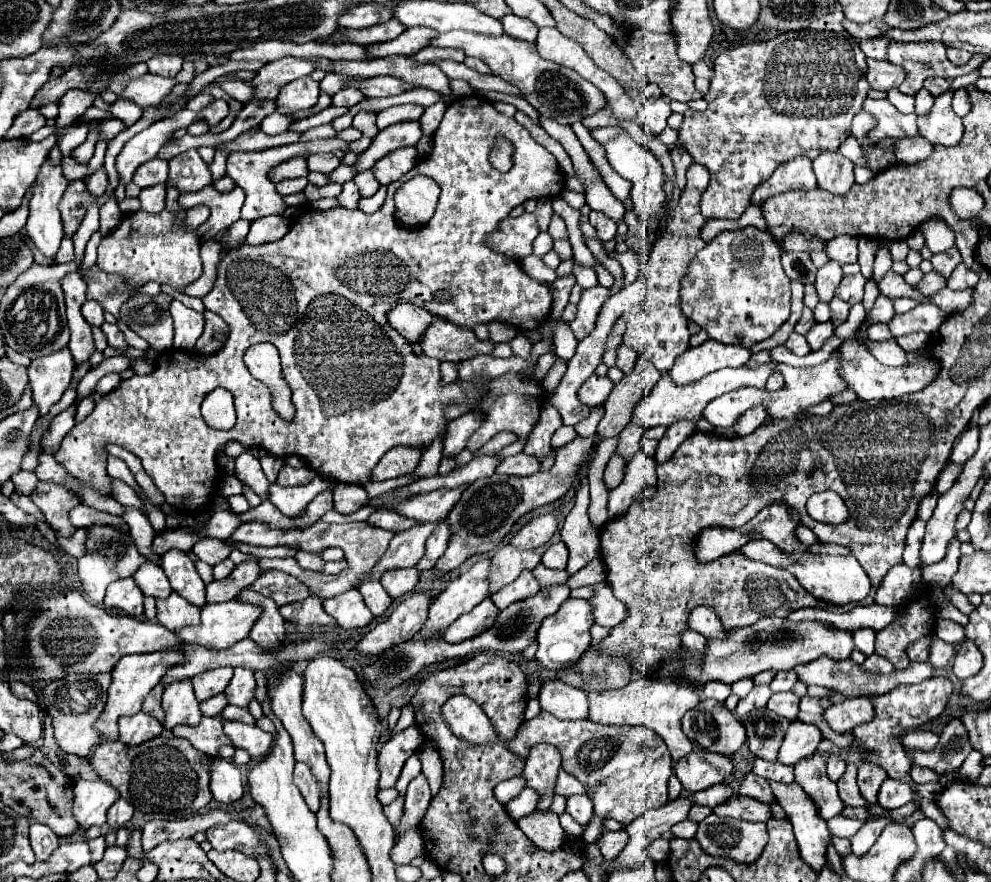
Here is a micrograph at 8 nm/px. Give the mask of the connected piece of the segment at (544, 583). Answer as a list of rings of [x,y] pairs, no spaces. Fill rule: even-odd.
[[[538,563],[532,573],[534,573],[536,581],[540,583],[540,591],[542,591],[542,593],[546,593],[546,589],[550,589],[550,587],[554,587],[554,585],[564,585],[564,583],[568,581],[568,577],[570,577],[566,569],[554,571],[554,569],[544,567],[542,563]]]

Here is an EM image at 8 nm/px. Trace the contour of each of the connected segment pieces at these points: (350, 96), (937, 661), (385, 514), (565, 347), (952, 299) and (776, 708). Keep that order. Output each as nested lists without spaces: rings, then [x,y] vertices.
[[[348,87],[342,89],[334,95],[334,105],[342,105],[342,107],[354,107],[356,103],[360,103],[364,99],[364,95],[356,89],[356,87]]]
[[[932,636],[932,647],[930,647],[930,663],[934,669],[944,669],[950,665],[950,659],[954,657],[954,645],[942,643],[942,639]]]
[[[382,509],[382,511],[376,511],[374,515],[370,515],[368,523],[374,523],[374,525],[378,525],[378,527],[384,527],[384,529],[390,529],[390,531],[398,533],[398,531],[406,531],[406,529],[418,525],[420,521],[408,519],[408,517],[404,517],[404,515],[396,513],[396,511]]]
[[[562,321],[556,323],[556,327],[552,331],[552,341],[556,347],[556,355],[562,357],[564,361],[568,361],[574,355],[578,341],[576,341],[572,329],[568,327],[568,323],[562,323]]]
[[[950,287],[940,289],[934,297],[930,297],[930,301],[936,303],[938,307],[942,307],[946,313],[966,309],[970,299],[972,299],[972,291],[952,291]]]
[[[788,691],[788,693],[774,693],[770,697],[770,701],[768,701],[768,709],[774,711],[776,715],[782,715],[782,717],[794,721],[796,715],[798,715],[798,703],[800,703],[800,699],[792,691]]]

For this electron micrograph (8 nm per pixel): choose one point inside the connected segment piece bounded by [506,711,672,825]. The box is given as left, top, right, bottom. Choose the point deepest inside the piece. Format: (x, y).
(625, 770)

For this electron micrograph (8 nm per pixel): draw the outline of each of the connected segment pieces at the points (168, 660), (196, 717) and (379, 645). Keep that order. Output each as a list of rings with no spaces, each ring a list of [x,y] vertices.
[[[166,649],[166,651],[160,651],[160,653],[144,653],[144,655],[126,655],[126,657],[122,657],[122,659],[118,661],[118,667],[114,667],[114,671],[112,671],[112,683],[110,683],[110,687],[108,687],[106,707],[104,707],[104,711],[102,711],[102,715],[100,715],[100,719],[94,723],[94,729],[100,733],[100,741],[98,741],[96,745],[100,745],[100,743],[104,743],[104,741],[116,741],[116,739],[118,739],[118,719],[120,719],[122,715],[134,715],[134,713],[138,713],[138,711],[142,709],[144,697],[152,691],[152,687],[158,685],[158,681],[160,681],[162,675],[166,673],[166,669],[168,669],[170,665],[178,663],[178,661],[182,661],[182,653],[180,653],[178,649]]]
[[[190,681],[170,683],[170,687],[166,687],[164,697],[162,697],[162,709],[166,711],[162,725],[168,731],[174,729],[176,725],[196,727],[202,717]]]
[[[426,593],[412,595],[404,603],[396,605],[392,615],[380,625],[376,625],[364,639],[356,645],[360,655],[382,655],[386,649],[410,641],[424,625],[430,607],[430,597]]]

